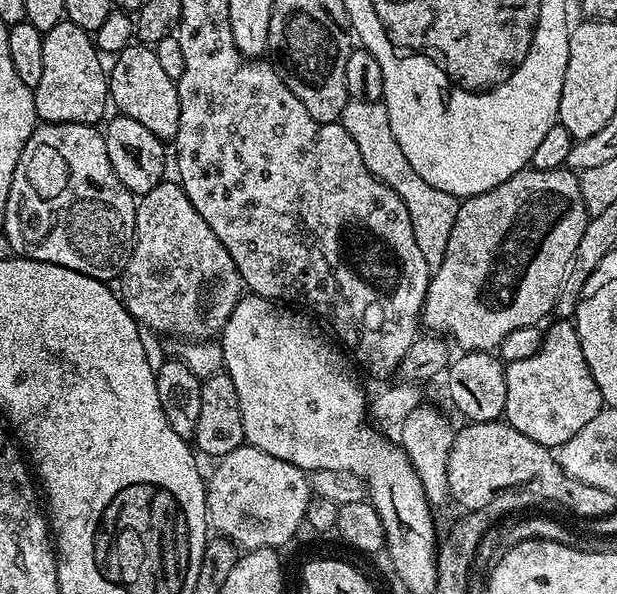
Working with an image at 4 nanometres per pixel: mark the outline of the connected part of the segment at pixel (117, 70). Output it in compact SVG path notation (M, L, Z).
M127 46L117 52L112 63L107 71L112 106L117 106L116 110L120 114L131 117L131 121L139 121L139 125L144 125L150 133L155 133L155 137L163 141L176 140L181 112L177 84L171 77L167 77L167 72L159 66L159 57L155 57L153 47Z

